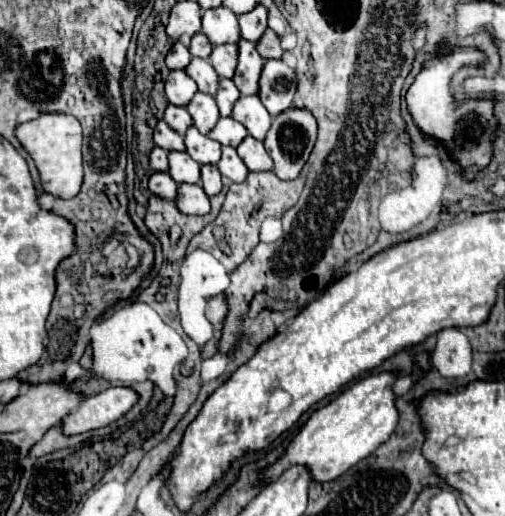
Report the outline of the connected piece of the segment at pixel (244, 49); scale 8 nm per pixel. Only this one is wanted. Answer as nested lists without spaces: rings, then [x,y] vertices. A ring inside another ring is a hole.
[[[239,38],[237,50],[239,50],[239,62],[235,68],[233,82],[241,94],[257,94],[257,90],[259,90],[257,82],[259,82],[265,60],[257,54],[255,44],[245,38]]]

